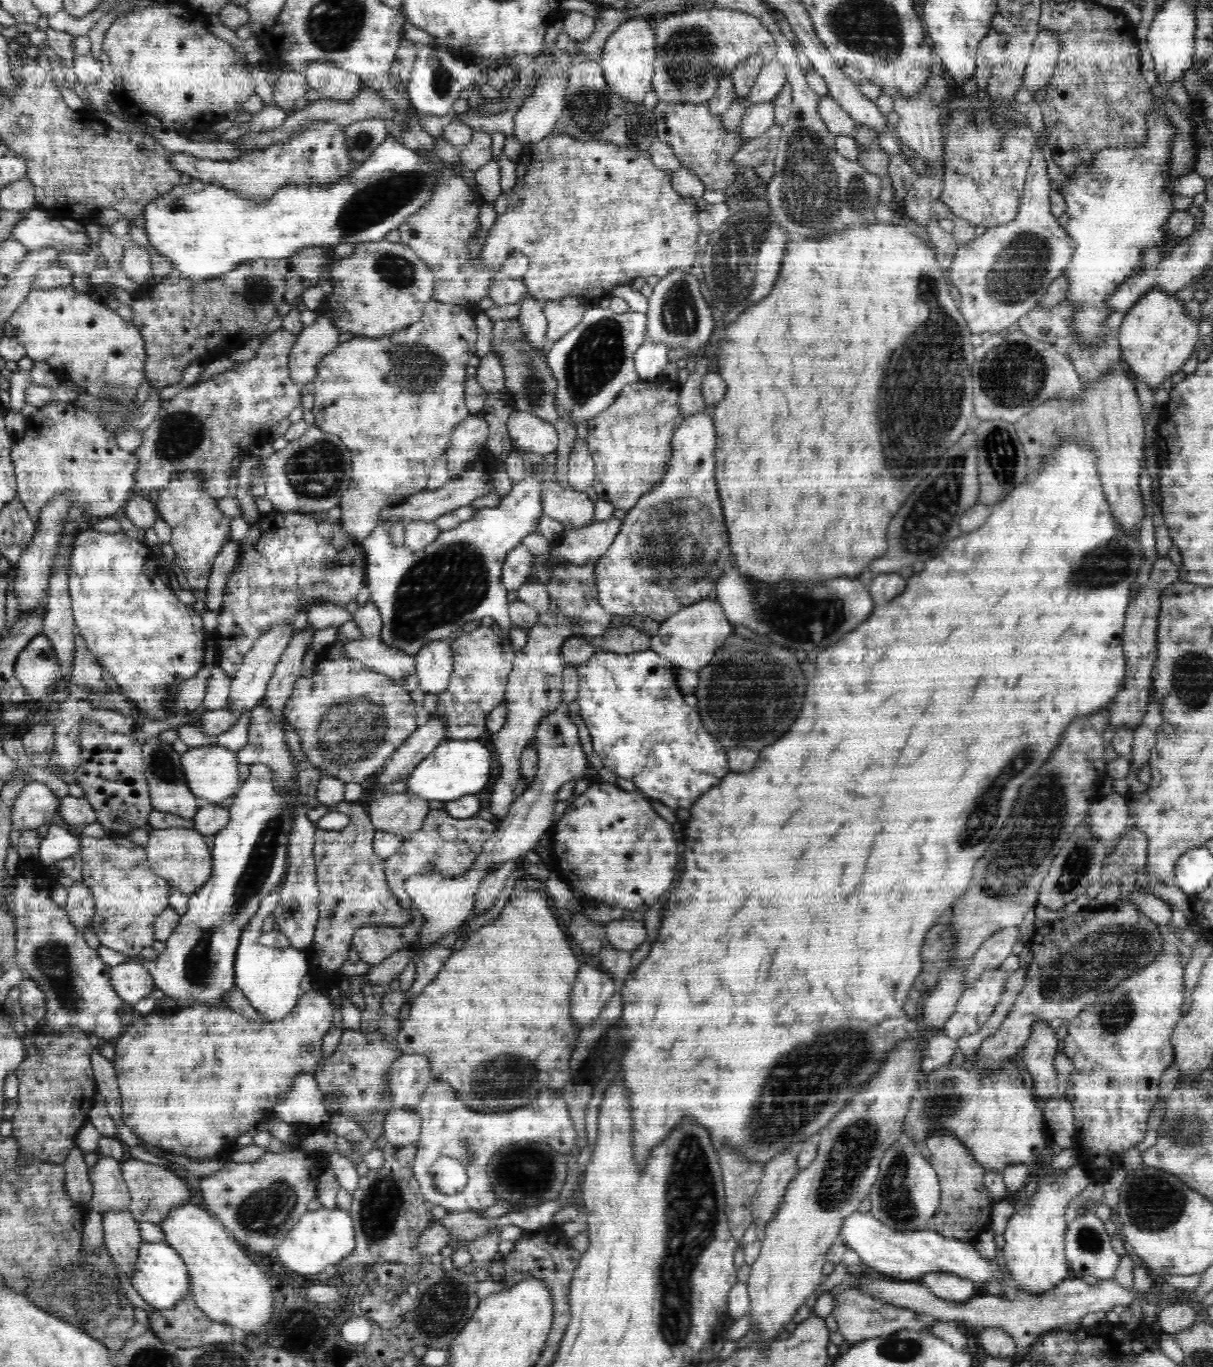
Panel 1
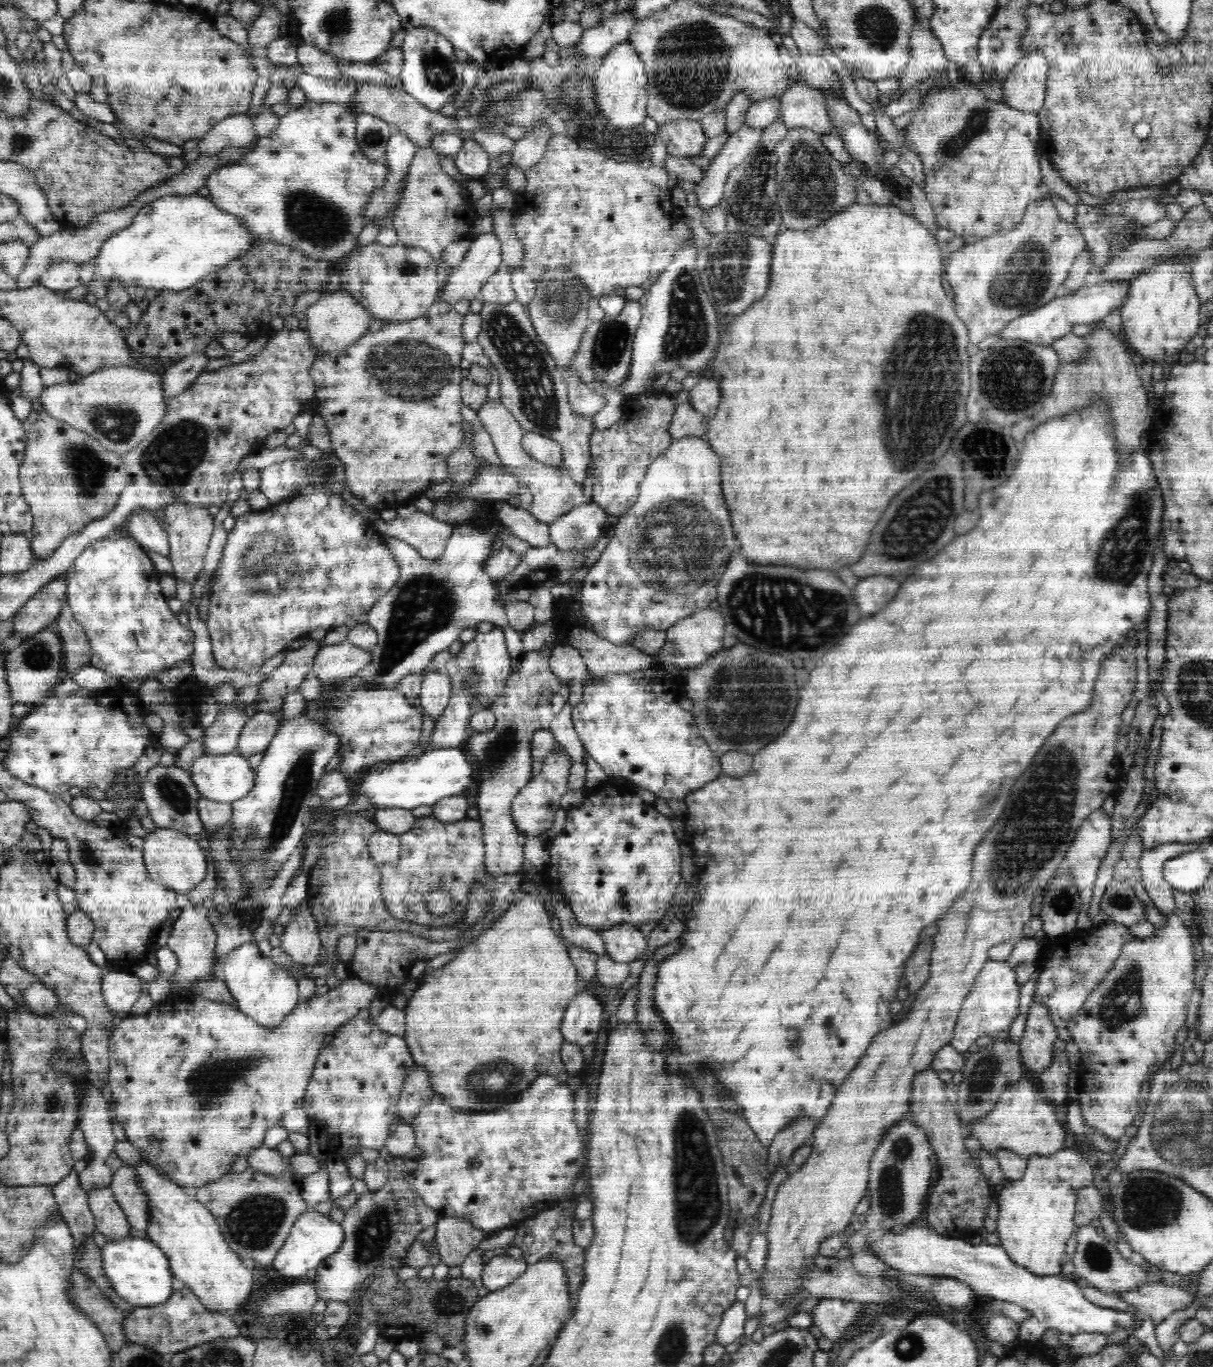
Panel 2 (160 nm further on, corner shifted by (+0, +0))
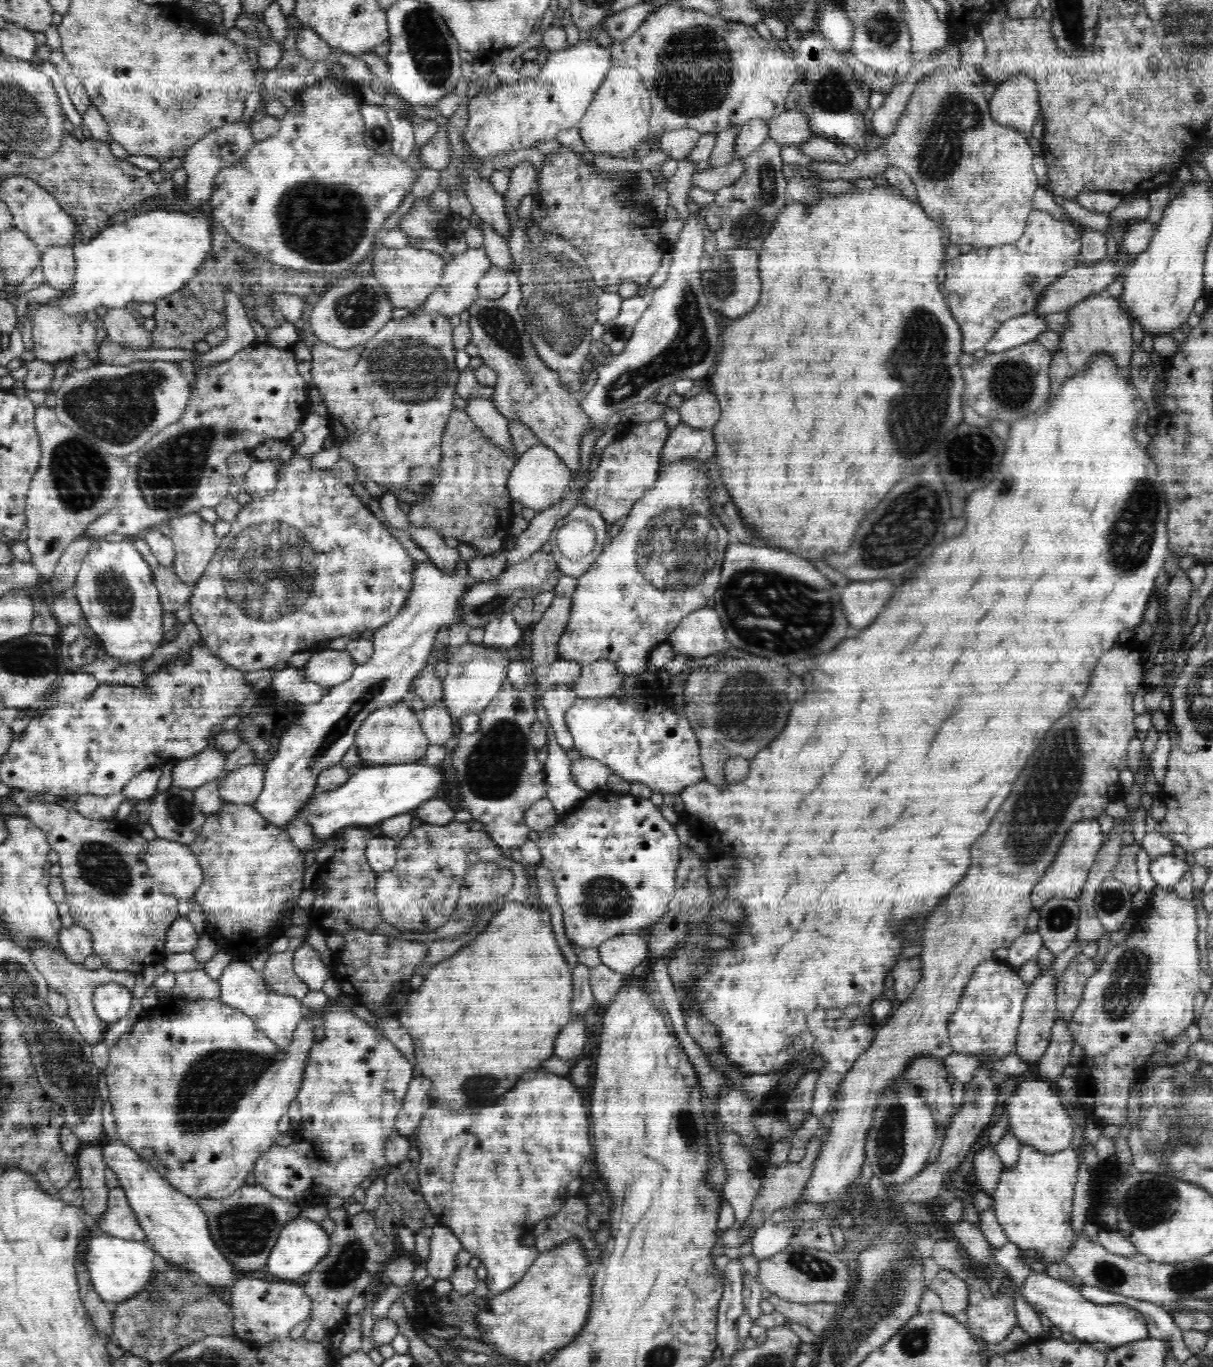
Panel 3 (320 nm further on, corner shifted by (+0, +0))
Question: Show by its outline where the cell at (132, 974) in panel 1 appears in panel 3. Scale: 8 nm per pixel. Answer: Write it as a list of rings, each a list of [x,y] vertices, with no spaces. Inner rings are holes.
[[[115,982],[98,986],[93,994],[96,1014],[108,1025],[121,1021],[130,1010],[132,995],[132,990]]]

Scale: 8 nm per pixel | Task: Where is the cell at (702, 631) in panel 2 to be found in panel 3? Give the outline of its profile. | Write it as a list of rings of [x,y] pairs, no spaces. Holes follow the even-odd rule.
[[[699,608],[687,615],[670,634],[673,652],[688,658],[706,657],[712,652],[725,651],[728,640],[715,608]]]

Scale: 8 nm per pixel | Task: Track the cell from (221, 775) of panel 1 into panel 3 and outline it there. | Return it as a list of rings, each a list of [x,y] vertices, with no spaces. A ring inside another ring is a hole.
[[[250,763],[230,774],[223,773],[216,779],[218,791],[224,802],[254,805],[264,788],[265,767]]]

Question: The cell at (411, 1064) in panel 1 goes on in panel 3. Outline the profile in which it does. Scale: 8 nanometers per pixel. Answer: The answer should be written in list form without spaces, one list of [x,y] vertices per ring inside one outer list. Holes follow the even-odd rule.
[[[416,1077],[410,1082],[403,1106],[397,1114],[395,1130],[404,1137],[413,1138],[419,1128],[424,1114],[432,1106],[433,1101],[429,1098],[432,1082],[428,1078]]]

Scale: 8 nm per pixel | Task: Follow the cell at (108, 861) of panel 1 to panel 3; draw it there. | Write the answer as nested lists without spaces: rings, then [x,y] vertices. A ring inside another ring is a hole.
[[[16,789],[10,796],[20,806],[24,816],[46,835],[50,850],[57,852],[57,861],[62,869],[60,878],[65,890],[64,901],[70,908],[73,924],[83,926],[90,932],[93,952],[102,959],[103,966],[137,974],[146,966],[154,966],[166,960],[169,952],[164,941],[173,920],[179,917],[178,899],[174,895],[160,892],[149,874],[145,862],[149,840],[138,833],[137,826],[126,826],[124,832],[120,832],[120,828],[116,828],[116,819],[92,820],[82,816],[74,807],[63,805],[61,801],[29,801],[28,793]]]

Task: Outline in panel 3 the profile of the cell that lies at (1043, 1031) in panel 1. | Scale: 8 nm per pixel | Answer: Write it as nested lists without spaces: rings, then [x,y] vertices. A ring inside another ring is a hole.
[[[1074,939],[1068,948],[1056,956],[1052,964],[1029,984],[1028,994],[1024,1001],[1022,1020],[1017,1028],[1016,1054],[1026,1063],[1034,1063],[1044,1052],[1047,1051],[1048,1045],[1051,1043],[1051,1030],[1057,1018],[1056,1008],[1056,982],[1060,980],[1076,954],[1081,953],[1081,944]]]

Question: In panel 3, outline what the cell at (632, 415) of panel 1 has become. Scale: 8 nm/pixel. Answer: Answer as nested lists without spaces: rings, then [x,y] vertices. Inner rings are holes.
[[[640,422],[628,430],[618,442],[603,448],[603,457],[586,486],[585,505],[597,510],[607,523],[616,523],[644,496],[656,482],[661,469],[662,452],[671,430],[665,422]]]

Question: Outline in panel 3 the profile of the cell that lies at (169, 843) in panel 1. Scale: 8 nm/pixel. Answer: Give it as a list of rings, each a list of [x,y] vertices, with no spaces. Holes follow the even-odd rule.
[[[156,838],[149,841],[145,851],[145,862],[149,874],[154,879],[160,892],[174,895],[177,899],[190,900],[203,882],[203,869],[197,861],[196,855],[186,844],[180,844],[176,840]]]

